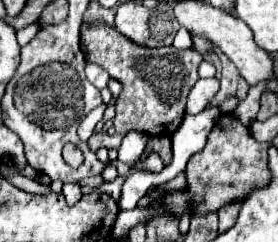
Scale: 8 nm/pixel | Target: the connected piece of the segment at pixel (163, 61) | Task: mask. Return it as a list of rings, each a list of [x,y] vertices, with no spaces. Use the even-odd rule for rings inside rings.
[[[101,20],[81,24],[81,48],[85,58],[109,72],[111,78],[123,84],[123,90],[117,98],[117,116],[113,118],[113,134],[97,132],[89,138],[89,148],[97,152],[99,148],[115,148],[121,144],[129,130],[145,132],[147,136],[171,136],[181,126],[185,116],[187,94],[193,84],[199,80],[197,68],[203,56],[197,50],[177,50],[173,46],[147,48],[131,42],[113,26],[107,26]]]

